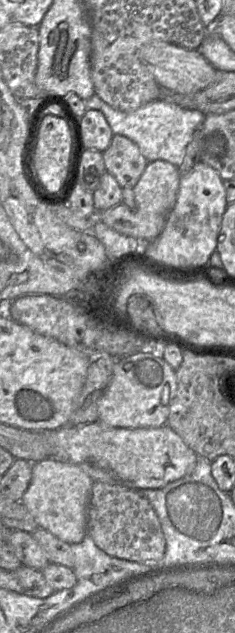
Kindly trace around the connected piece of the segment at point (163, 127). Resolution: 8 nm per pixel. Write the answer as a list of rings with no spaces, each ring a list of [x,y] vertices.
[[[97,94],[84,102],[87,110],[99,110],[104,114],[114,135],[122,135],[132,140],[148,163],[164,160],[177,167],[184,159],[186,148],[192,140],[194,132],[203,124],[206,117],[206,114],[200,110],[183,108],[166,98],[149,102],[132,112],[114,109]]]

